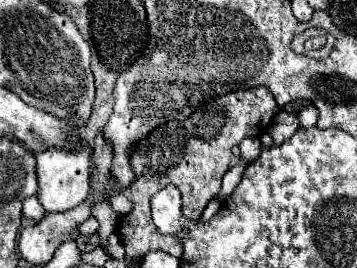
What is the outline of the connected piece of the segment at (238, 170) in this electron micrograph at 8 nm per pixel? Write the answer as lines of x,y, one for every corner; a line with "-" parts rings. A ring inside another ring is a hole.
242,158
236,166
232,166
232,168
224,174
224,178
222,178
222,190
220,190
220,194
218,194
220,200
224,200
228,194
232,194
232,190
236,190
236,186
240,184
240,178
242,178
242,174
244,174
246,168
248,168
248,160

